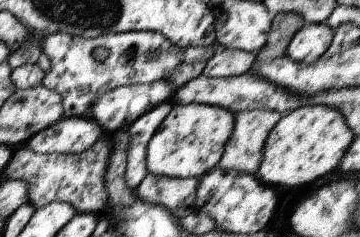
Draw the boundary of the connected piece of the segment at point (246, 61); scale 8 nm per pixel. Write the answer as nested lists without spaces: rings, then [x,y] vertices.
[[[221,48],[209,61],[201,75],[205,77],[227,78],[250,72],[257,53]]]

